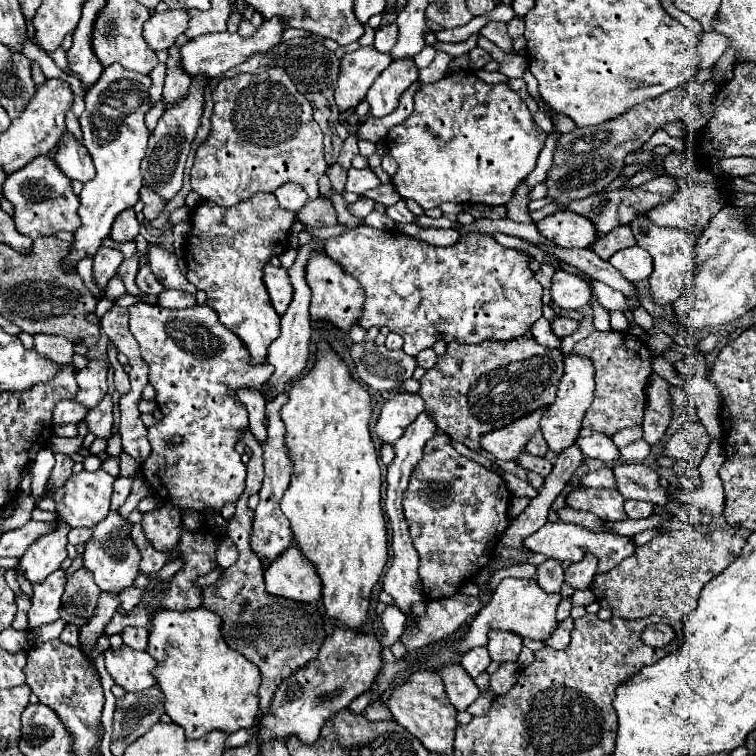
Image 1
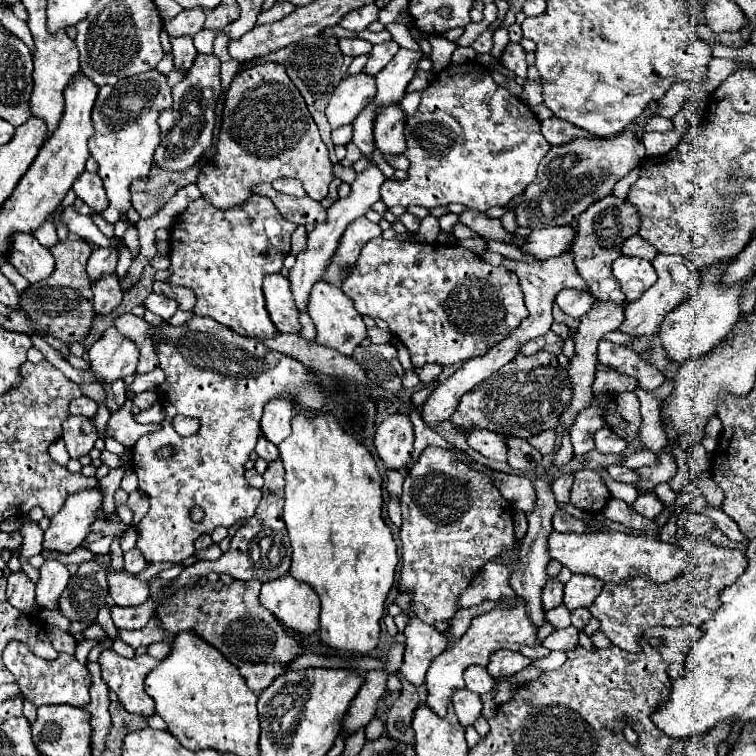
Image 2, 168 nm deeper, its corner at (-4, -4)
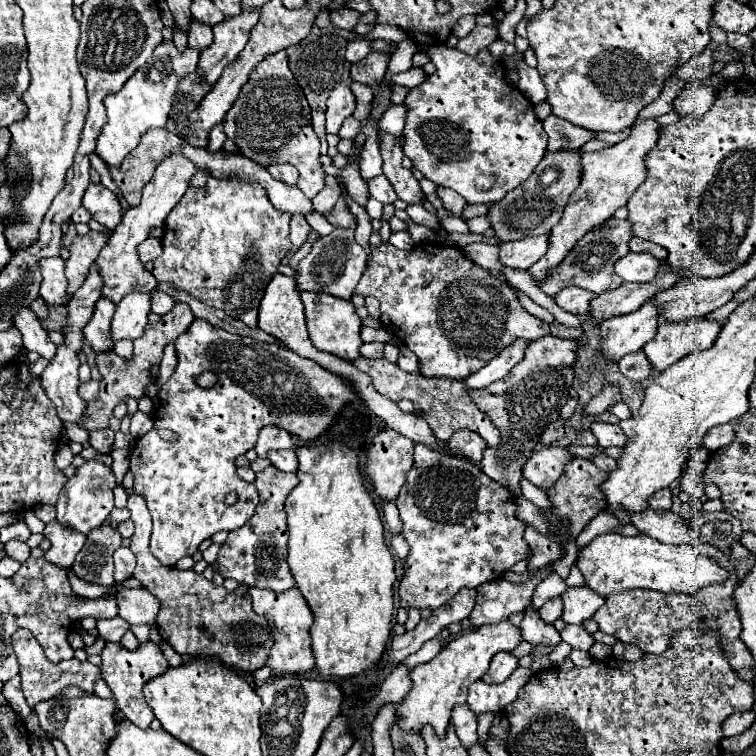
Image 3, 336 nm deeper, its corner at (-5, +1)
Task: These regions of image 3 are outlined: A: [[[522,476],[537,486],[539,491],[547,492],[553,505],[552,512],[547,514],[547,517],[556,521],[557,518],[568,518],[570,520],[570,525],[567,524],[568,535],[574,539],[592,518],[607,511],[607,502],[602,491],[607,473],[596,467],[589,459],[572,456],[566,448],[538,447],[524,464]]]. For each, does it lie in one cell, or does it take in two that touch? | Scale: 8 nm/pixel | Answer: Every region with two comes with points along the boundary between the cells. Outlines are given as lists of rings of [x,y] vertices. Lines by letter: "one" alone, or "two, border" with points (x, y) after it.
A: two, border (576, 458), (564, 468), (557, 482), (546, 491)

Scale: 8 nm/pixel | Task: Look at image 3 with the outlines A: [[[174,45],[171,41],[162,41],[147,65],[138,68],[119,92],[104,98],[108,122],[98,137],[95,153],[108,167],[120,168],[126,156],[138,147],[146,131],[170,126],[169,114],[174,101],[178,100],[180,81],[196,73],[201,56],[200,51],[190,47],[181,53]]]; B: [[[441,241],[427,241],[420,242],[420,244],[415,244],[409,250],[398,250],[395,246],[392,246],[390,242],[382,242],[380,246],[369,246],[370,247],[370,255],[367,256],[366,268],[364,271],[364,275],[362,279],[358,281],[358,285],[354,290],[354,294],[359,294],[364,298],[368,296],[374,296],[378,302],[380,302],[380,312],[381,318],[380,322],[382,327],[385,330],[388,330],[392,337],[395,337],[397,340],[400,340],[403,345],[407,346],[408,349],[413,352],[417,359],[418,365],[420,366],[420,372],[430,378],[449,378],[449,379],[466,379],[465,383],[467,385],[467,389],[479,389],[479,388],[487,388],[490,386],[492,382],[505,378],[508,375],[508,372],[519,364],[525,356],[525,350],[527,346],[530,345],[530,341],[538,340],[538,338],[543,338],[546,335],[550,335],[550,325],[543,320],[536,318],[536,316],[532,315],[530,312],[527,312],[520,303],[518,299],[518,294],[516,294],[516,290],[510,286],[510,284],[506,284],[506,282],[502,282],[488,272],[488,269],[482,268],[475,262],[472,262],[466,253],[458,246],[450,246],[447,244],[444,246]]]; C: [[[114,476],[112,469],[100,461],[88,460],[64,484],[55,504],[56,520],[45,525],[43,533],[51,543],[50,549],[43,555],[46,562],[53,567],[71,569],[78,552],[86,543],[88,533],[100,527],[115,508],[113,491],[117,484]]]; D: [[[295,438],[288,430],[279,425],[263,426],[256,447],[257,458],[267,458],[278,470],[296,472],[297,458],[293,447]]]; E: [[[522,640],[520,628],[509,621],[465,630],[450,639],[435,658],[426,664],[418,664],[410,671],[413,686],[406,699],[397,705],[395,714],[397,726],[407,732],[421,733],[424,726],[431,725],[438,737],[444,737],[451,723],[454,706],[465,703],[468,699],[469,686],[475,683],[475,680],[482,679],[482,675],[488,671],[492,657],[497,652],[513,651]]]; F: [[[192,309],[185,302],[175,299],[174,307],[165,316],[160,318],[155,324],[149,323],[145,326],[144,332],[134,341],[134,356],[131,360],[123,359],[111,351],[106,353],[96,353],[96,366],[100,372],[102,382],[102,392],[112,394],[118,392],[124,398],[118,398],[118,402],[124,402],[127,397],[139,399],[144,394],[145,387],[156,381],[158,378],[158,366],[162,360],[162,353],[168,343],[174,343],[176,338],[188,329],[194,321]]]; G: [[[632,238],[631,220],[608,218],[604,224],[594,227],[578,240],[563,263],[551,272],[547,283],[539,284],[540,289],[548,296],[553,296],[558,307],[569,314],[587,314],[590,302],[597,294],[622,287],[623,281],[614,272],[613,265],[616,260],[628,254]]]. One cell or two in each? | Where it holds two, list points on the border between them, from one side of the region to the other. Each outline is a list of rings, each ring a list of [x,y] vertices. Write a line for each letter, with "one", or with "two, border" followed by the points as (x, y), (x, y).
A: one
B: two, border (529, 341), (524, 337), (517, 337), (484, 365), (464, 378)
C: two, border (56, 520), (63, 526), (86, 535)
D: two, border (292, 449), (271, 449), (267, 453), (267, 457)
E: one
F: one
G: two, border (596, 294), (583, 287), (569, 285), (560, 289), (553, 296)

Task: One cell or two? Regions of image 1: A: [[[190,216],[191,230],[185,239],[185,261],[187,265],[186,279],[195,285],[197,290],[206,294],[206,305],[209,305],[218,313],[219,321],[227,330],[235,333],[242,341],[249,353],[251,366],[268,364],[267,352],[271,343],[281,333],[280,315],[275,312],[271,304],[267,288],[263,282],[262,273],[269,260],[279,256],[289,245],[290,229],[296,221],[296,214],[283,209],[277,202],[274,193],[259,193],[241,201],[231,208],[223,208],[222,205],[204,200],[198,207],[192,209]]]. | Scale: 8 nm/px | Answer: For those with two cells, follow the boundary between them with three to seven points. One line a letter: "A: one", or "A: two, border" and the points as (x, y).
A: one

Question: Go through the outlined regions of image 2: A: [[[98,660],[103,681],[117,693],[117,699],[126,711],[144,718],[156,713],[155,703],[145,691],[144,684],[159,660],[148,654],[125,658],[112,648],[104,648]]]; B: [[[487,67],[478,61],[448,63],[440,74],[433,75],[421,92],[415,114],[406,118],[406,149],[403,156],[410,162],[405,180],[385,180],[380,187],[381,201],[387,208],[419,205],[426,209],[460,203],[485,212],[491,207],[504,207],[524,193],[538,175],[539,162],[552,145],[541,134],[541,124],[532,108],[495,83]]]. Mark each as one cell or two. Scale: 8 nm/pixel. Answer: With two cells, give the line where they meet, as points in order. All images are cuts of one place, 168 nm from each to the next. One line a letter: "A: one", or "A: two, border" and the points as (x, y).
A: one
B: one

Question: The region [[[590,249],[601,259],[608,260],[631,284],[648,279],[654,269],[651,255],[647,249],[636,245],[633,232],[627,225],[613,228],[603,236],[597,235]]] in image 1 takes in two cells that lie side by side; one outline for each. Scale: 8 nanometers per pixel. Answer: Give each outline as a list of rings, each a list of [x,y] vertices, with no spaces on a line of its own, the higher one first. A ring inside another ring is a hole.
[[[623,225],[619,228],[613,228],[606,235],[597,235],[597,239],[590,246],[590,249],[593,249],[601,259],[607,261],[614,253],[621,251],[621,249],[627,249],[627,247],[633,247],[633,245],[636,245],[636,242],[631,228]]]
[[[637,245],[621,249],[621,251],[614,253],[608,261],[623,274],[624,280],[631,282],[631,284],[648,279],[654,269],[651,255],[647,249]]]

